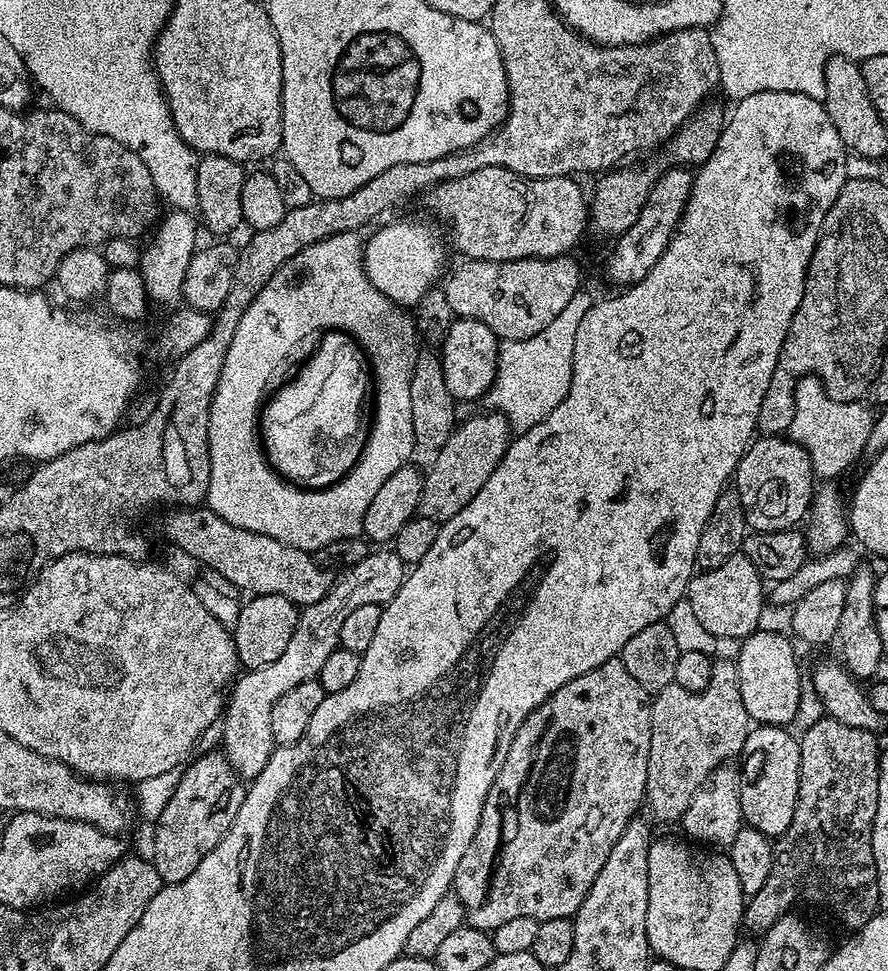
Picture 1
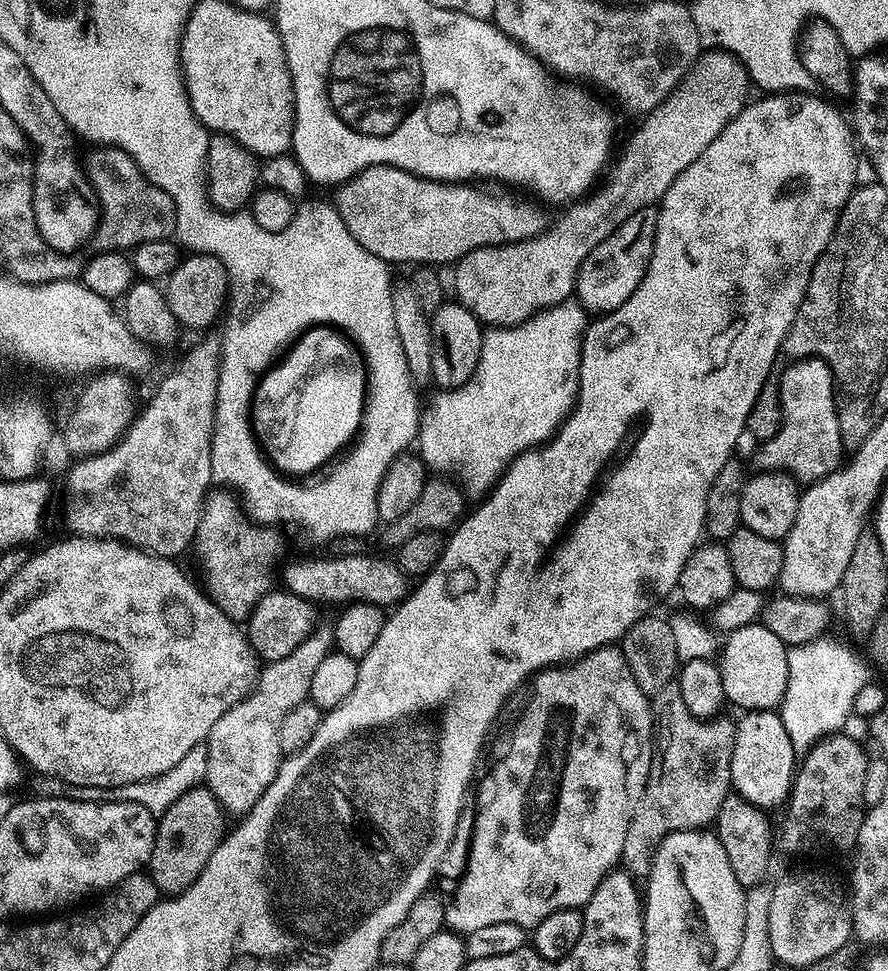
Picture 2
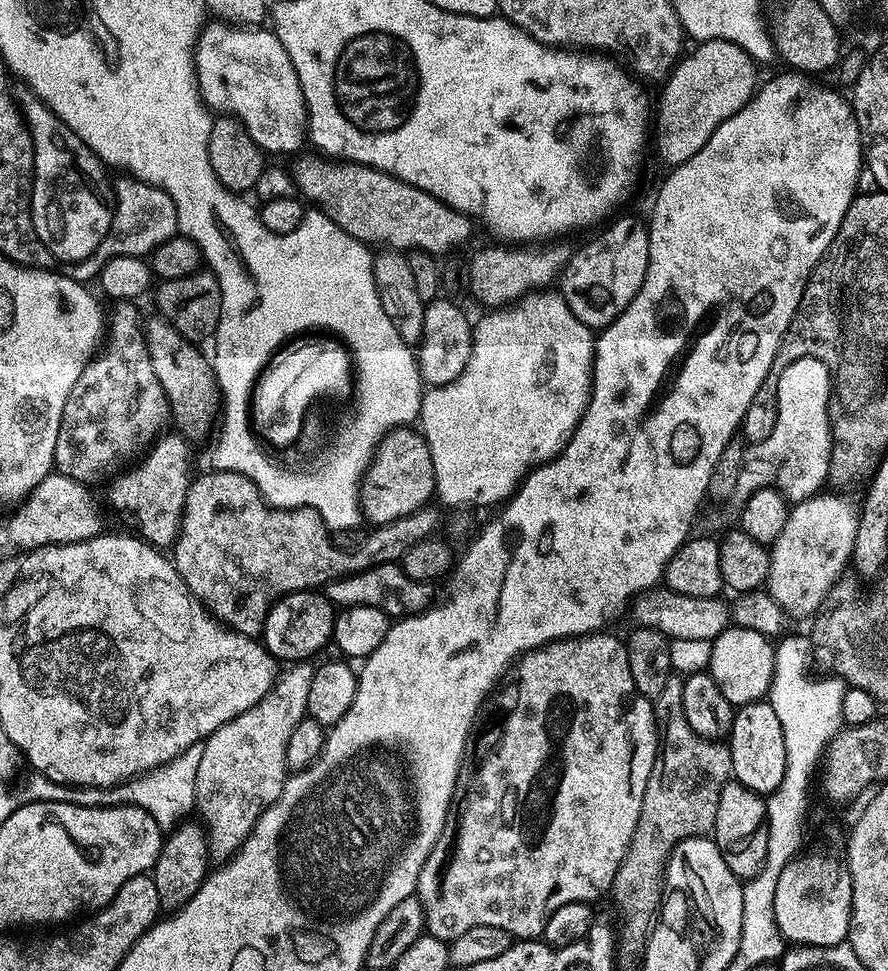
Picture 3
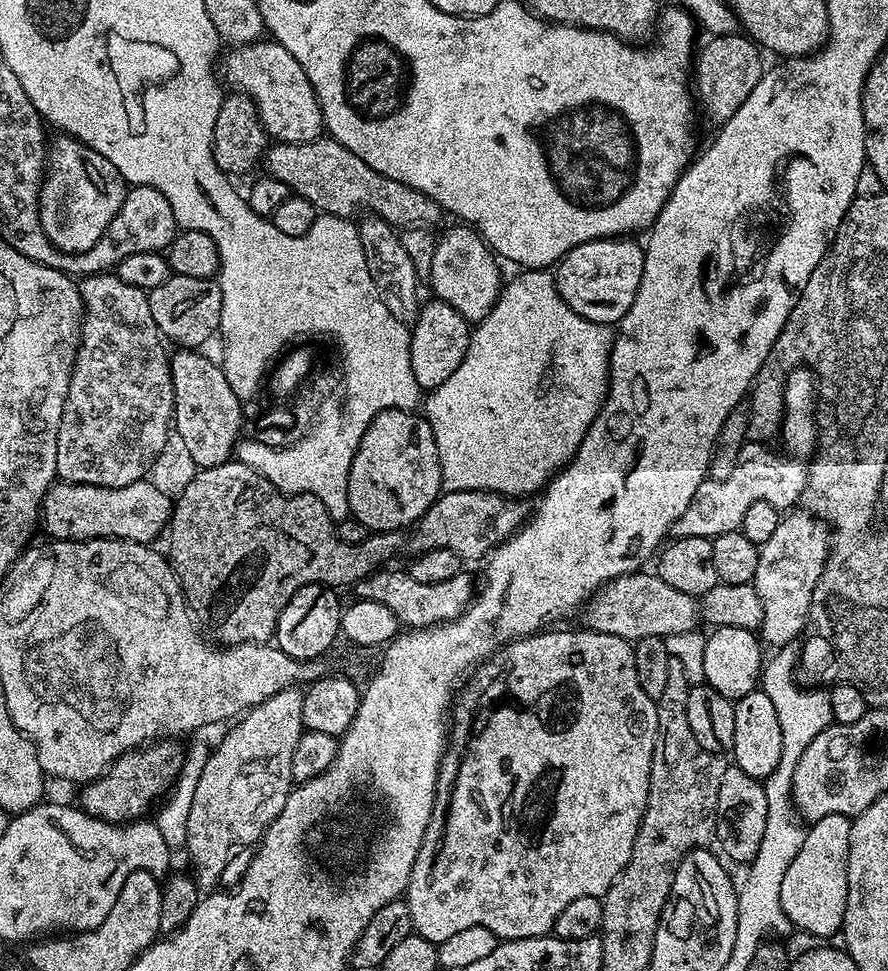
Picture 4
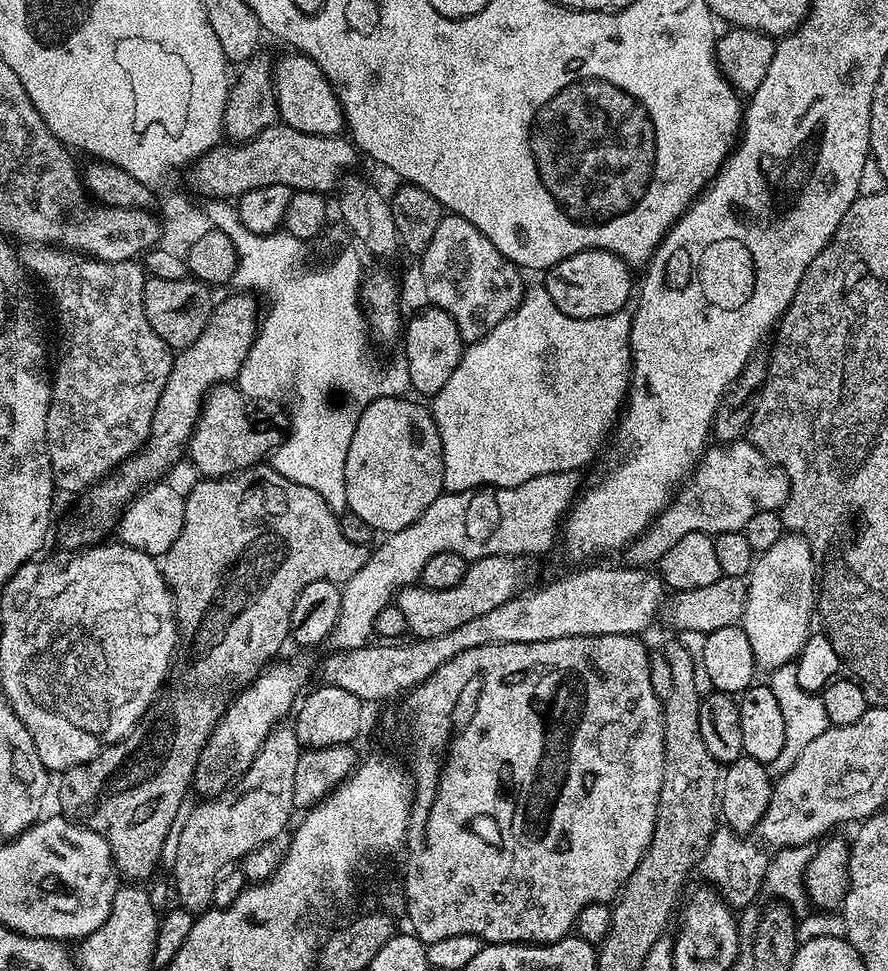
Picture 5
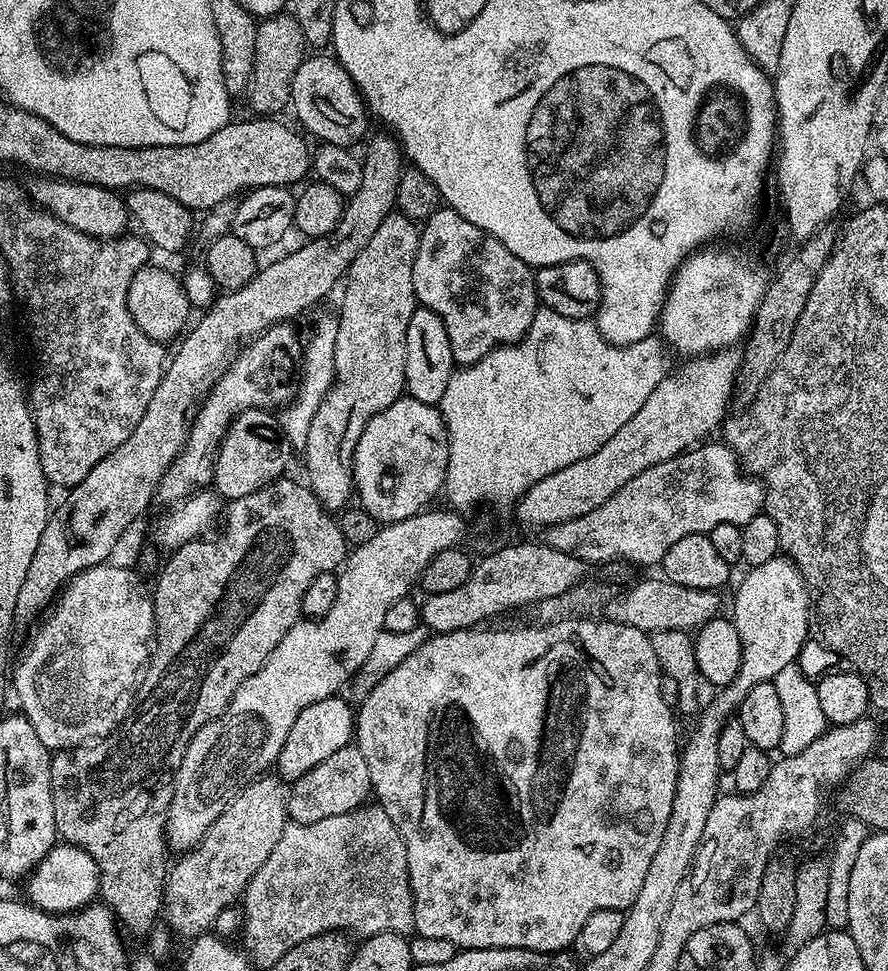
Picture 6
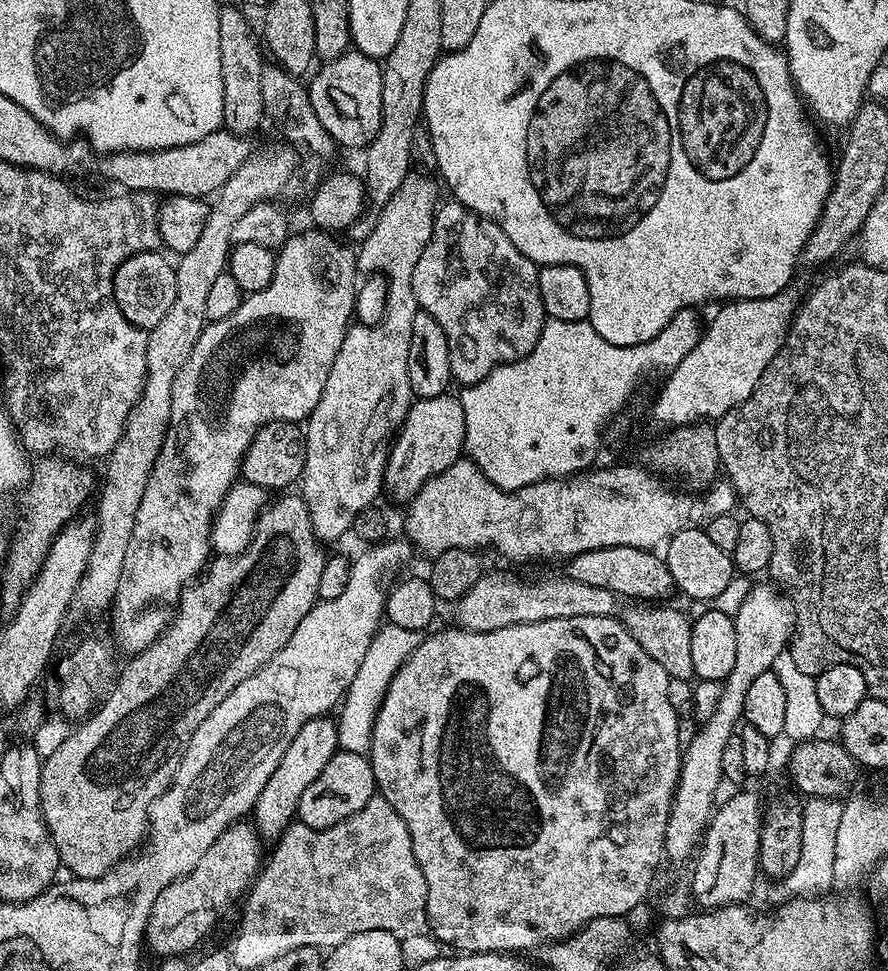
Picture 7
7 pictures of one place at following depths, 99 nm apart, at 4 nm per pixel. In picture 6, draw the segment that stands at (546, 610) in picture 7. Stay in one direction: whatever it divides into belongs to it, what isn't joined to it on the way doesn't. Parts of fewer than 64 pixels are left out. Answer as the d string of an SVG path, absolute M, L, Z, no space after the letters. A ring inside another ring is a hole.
M663 578L640 580L621 596L613 595L606 605L607 619L622 626L634 626L649 634L662 630L682 630L691 633L706 622L717 619L720 612L719 591L694 590L690 586L678 586Z

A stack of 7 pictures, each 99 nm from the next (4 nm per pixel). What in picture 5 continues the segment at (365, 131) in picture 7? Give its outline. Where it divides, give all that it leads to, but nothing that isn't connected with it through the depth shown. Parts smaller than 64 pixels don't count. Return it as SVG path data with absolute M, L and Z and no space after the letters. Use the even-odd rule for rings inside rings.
M291 54L284 56L274 64L274 79L276 82L276 105L280 111L279 119L285 125L299 132L313 132L316 136L335 136L345 131L344 111L336 97L336 91L330 86L330 82L322 74L322 70L308 56L303 54Z

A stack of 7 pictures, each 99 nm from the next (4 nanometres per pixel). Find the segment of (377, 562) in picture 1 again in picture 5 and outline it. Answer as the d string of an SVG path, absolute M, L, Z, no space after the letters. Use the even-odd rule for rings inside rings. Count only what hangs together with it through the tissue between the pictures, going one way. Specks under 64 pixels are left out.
M277 726L269 732L266 742L258 750L252 765L246 769L243 776L236 781L235 790L225 791L219 796L205 799L188 818L183 821L181 838L179 839L178 858L170 869L171 879L174 881L174 892L180 900L179 907L187 908L193 914L203 913L213 907L212 899L216 896L216 879L227 870L231 864L239 862L243 856L251 854L255 848L271 842L275 836L280 836L289 827L288 819L294 813L292 795L294 794L294 766L298 762L302 745L296 737L295 727Z

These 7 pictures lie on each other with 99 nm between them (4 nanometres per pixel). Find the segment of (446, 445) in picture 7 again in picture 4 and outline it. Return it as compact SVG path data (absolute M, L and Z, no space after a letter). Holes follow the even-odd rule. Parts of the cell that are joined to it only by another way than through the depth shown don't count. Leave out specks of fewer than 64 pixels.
M387 408L379 412L362 434L358 450L348 471L348 510L351 519L362 522L369 533L400 532L411 529L426 514L429 506L442 495L440 483L442 470L438 458L438 446L434 442L432 427L423 415L402 408Z

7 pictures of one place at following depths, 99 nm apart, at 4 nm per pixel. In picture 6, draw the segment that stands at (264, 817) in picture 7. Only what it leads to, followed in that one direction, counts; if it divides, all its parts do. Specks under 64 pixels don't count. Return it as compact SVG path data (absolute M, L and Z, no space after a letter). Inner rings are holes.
M337 694L330 698L322 698L322 702L314 702L314 706L306 706L294 726L290 726L290 734L286 734L286 742L278 754L274 768L281 780L291 782L302 778L302 774L310 774L318 762L330 758L337 750L353 743L356 730L356 712Z

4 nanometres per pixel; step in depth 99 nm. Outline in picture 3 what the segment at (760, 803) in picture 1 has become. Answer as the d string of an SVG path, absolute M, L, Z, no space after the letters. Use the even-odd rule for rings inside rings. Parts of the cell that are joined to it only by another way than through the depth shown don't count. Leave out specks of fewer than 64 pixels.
M755 700L752 704L741 704L735 709L732 718L732 730L726 743L732 759L732 774L735 783L746 786L761 794L773 792L786 774L786 738L782 738L782 726L778 723L778 714L774 714L771 704L764 700Z

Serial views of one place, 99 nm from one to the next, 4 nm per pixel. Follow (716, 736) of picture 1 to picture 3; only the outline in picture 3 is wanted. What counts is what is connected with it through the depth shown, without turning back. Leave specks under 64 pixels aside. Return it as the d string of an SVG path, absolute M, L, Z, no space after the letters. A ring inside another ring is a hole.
M672 674L663 687L662 692L654 699L654 711L656 713L656 731L658 733L658 755L656 757L656 767L653 768L650 778L646 782L646 794L642 798L642 814L638 814L638 826L634 826L634 834L630 838L630 846L626 850L626 858L622 858L622 866L618 866L618 874L612 883L611 893L616 894L616 900L620 903L620 908L624 911L624 936L622 932L622 944L629 948L630 951L639 953L643 949L648 934L652 930L654 917L659 913L662 903L662 887L664 884L664 868L668 864L668 856L674 850L674 846L678 846L678 842L682 842L686 838L694 838L695 836L708 836L715 829L716 815L718 814L718 798L722 798L722 790L733 779L732 759L730 758L730 750L727 743L720 740L707 740L698 734L694 734L694 730L690 726L690 722L686 722L686 710L682 710L682 686L683 679L679 675Z

